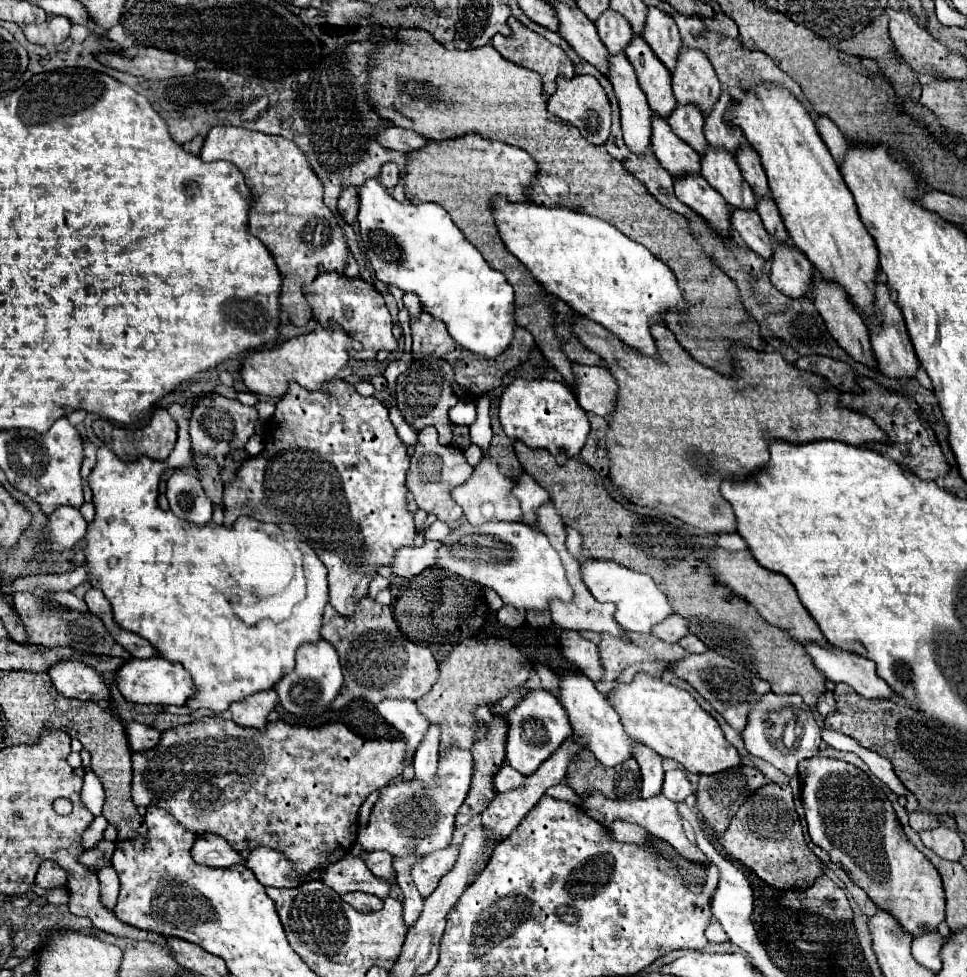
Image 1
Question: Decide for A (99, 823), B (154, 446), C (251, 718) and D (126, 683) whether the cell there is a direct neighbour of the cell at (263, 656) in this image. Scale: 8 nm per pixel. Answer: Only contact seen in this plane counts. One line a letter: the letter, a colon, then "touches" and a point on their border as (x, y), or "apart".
A: apart
B: touches (132, 459)
C: touches (249, 695)
D: touches (185, 670)

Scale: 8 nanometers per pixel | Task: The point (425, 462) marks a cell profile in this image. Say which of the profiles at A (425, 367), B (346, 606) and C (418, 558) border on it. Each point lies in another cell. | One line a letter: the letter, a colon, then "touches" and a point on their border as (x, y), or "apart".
A: touches (437, 434)
B: touches (407, 472)
C: apart

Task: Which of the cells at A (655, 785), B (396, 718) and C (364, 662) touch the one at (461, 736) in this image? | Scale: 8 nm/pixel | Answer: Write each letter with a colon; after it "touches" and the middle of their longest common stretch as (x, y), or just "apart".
A: apart
B: touches (421, 713)
C: touches (434, 684)

